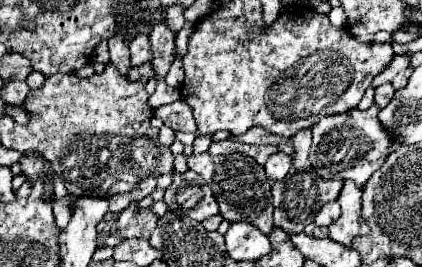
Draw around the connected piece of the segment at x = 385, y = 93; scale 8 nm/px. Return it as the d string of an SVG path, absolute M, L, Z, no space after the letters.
M386 82L386 84L376 88L376 96L374 98L376 98L376 104L382 108L382 106L386 106L390 102L392 96L394 96L394 86L390 82Z

